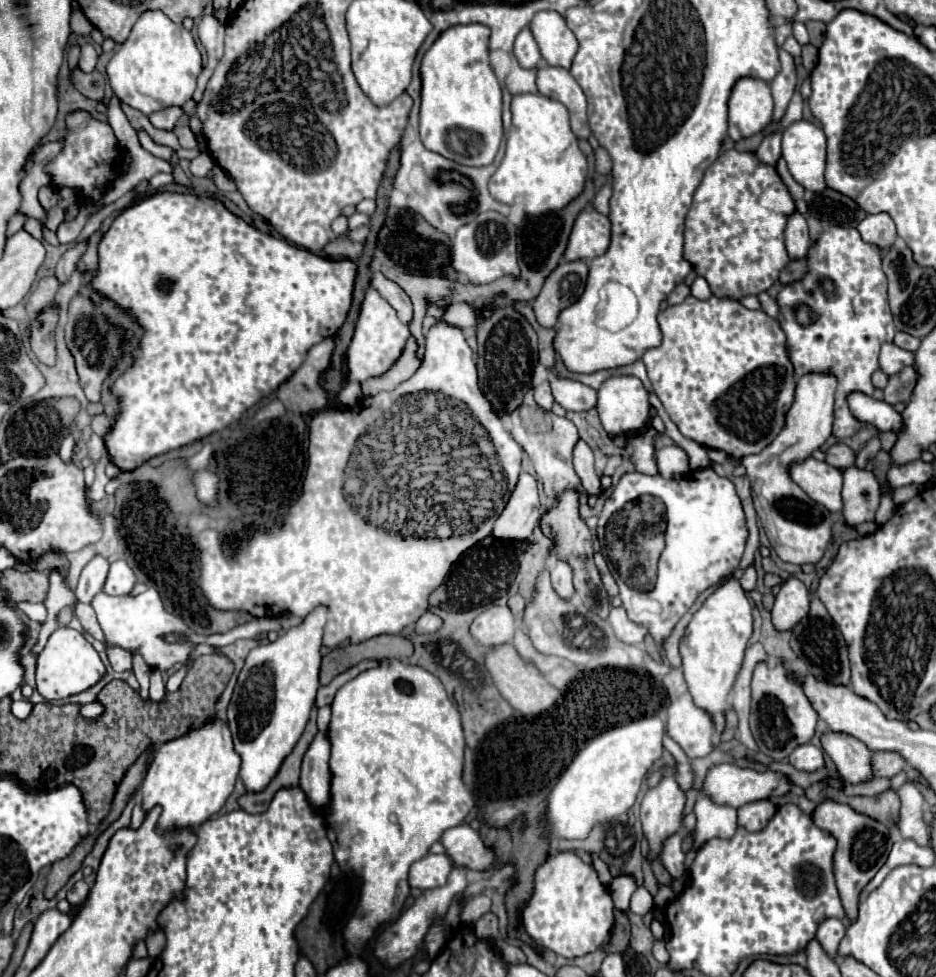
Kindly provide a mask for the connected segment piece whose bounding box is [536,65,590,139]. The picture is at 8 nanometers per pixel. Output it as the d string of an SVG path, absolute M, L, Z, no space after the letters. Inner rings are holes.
M550 65L540 67L536 85L538 85L538 93L566 105L566 109L570 113L572 133L578 139L588 139L590 125L588 125L588 117L586 117L586 95L582 91L582 87L578 87L578 83L570 75L570 71L562 69L562 67L550 67Z

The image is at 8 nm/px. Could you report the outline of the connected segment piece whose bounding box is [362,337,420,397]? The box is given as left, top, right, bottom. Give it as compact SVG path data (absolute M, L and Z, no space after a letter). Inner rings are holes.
M410 337L402 357L394 363L394 367L386 375L374 377L374 379L366 379L362 383L364 397L376 395L380 391L392 391L396 385L400 385L402 381L410 379L418 367L420 367L420 359L416 359L416 341Z

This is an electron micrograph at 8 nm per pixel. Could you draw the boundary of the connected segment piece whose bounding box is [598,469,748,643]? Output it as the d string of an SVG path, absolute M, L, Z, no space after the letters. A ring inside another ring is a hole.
M712 469L688 471L680 479L626 473L616 483L612 495L606 499L606 505L598 521L608 521L612 513L622 509L624 503L640 495L656 495L666 505L668 531L666 531L666 547L658 559L656 585L652 591L644 593L624 585L614 567L612 575L620 587L620 599L624 609L628 611L630 621L644 625L650 631L650 635L658 643L662 643L664 639L658 637L666 637L674 629L674 625L694 605L694 601L702 591L706 591L712 585L720 585L740 567L740 559L748 539L748 529L734 485L726 477L718 477Z

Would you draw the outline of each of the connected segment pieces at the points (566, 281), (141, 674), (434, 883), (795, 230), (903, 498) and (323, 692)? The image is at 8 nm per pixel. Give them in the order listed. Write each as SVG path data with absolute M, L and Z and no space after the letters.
M584 261L560 263L546 277L546 283L544 283L540 295L532 303L536 321L542 327L554 327L558 313L564 307L578 301L578 297L582 295L586 277L588 277L588 267Z
M133 654L133 671L140 685L140 695L146 701L149 698L148 690L150 686L151 669L140 654Z
M428 853L426 857L412 863L408 883L410 883L410 887L418 887L424 891L442 887L442 883L446 883L446 879L448 879L450 871L452 871L452 861L448 855Z
M798 211L788 217L786 225L786 249L790 259L804 259L808 255L808 249L812 247L806 217L802 217Z
M906 485L906 487L896 487L892 499L894 499L896 505L902 505L902 503L910 501L912 497L916 497L916 495L918 495L918 487L916 485Z
M362 661L362 663L358 663L358 665L354 665L352 669L348 669L348 671L344 671L344 673L340 673L338 677L334 677L328 685L324 685L324 687L320 687L318 689L318 695L316 695L316 707L324 707L324 705L330 705L332 703L332 699L334 699L334 695L336 695L336 691L346 683L346 681L350 681L350 679L354 679L358 673L362 673L364 669L368 669L368 667L374 667L374 665L378 665L378 661Z

